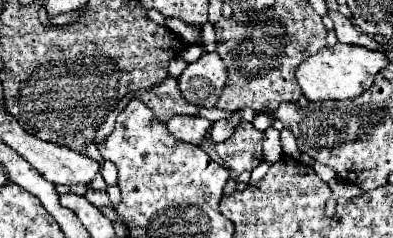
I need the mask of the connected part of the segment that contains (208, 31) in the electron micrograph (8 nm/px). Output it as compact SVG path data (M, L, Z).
M206 22L202 26L202 46L206 52L214 52L216 50L216 36L214 36L214 28L210 22Z

